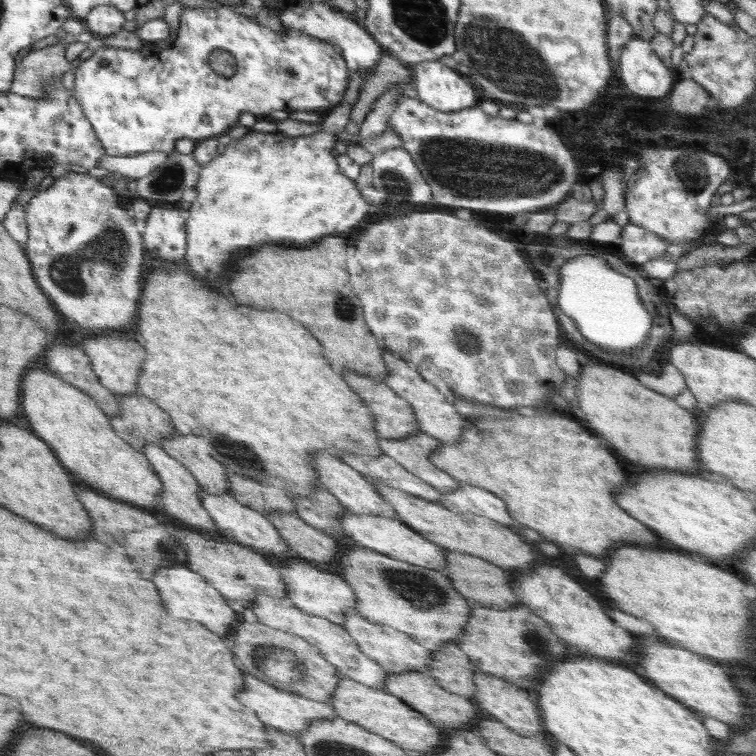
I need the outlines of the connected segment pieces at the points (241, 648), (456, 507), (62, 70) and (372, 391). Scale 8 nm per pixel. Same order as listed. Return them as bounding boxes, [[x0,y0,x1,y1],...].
[[232,619,342,702],[440,481,518,530],[10,43,80,97],[344,374,420,440]]

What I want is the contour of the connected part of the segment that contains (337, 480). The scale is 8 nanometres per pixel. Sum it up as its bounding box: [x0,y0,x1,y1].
[312,452,397,520]

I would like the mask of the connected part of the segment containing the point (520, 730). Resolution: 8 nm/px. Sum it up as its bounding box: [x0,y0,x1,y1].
[473,670,542,738]

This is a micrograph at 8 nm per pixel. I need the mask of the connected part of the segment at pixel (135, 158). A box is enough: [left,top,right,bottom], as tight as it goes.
[97,152,168,178]

